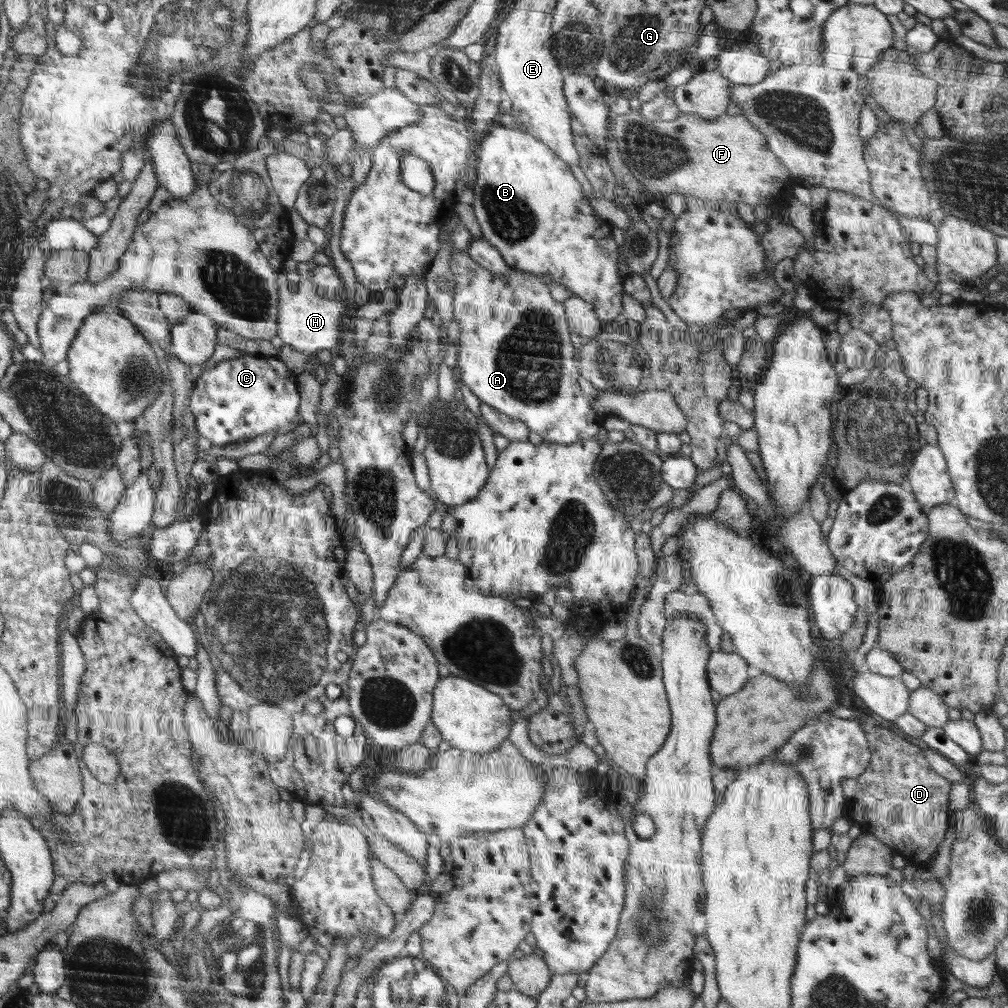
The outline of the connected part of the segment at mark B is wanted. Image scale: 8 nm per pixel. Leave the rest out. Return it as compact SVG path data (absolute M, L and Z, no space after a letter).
M502 124L493 126L482 139L480 145L480 152L478 153L477 163L475 164L475 181L473 182L472 192L473 203L471 206L479 222L482 238L486 239L492 246L495 246L501 252L502 258L506 261L508 266L512 269L528 271L529 273L534 273L539 276L550 274L557 284L568 288L574 295L589 302L589 304L593 306L596 316L600 321L602 320L602 322L611 322L618 314L622 314L624 311L624 301L621 296L624 280L618 276L618 245L611 237L612 225L608 223L608 220L602 219L600 215L596 214L596 211L590 208L590 204L586 202L587 198L584 198L584 194L582 194L582 186L580 186L578 180L572 176L572 172L570 172L570 168L568 168L568 163L558 158L557 154L554 153L548 145L543 144L540 140L536 140L536 137L531 136L530 133L524 132L523 130L514 127L504 127Z

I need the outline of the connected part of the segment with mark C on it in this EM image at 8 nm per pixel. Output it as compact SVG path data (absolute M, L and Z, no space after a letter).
M245 353L238 358L223 360L208 371L203 371L195 380L195 385L187 402L192 414L195 416L195 427L200 435L208 438L216 446L237 443L240 440L251 440L256 436L267 432L288 434L296 428L298 422L303 422L298 418L298 386L296 386L296 376L288 372L286 364L282 368L282 362L276 358L254 358L254 354Z

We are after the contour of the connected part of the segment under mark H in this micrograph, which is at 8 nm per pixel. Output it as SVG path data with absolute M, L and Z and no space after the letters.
M285 272L278 275L278 293L281 294L278 306L278 338L283 344L306 355L318 353L320 350L330 349L338 344L338 320L344 314L342 302L336 299L326 299L317 294L317 286L310 279L302 279L296 292L290 290L290 282Z

